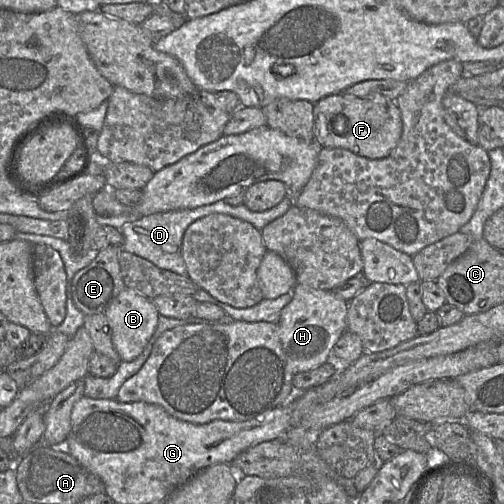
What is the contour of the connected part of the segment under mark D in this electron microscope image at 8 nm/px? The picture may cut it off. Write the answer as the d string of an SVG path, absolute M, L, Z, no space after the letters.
M288 195L275 207L263 212L253 212L244 203L231 206L224 200L220 200L194 209L154 213L126 223L118 229L124 239L121 249L140 256L159 268L170 270L180 275L188 275L182 256L182 240L186 229L194 221L212 213L220 213L248 222L261 231L267 224L284 215L293 204L295 204L295 198L293 199Z

